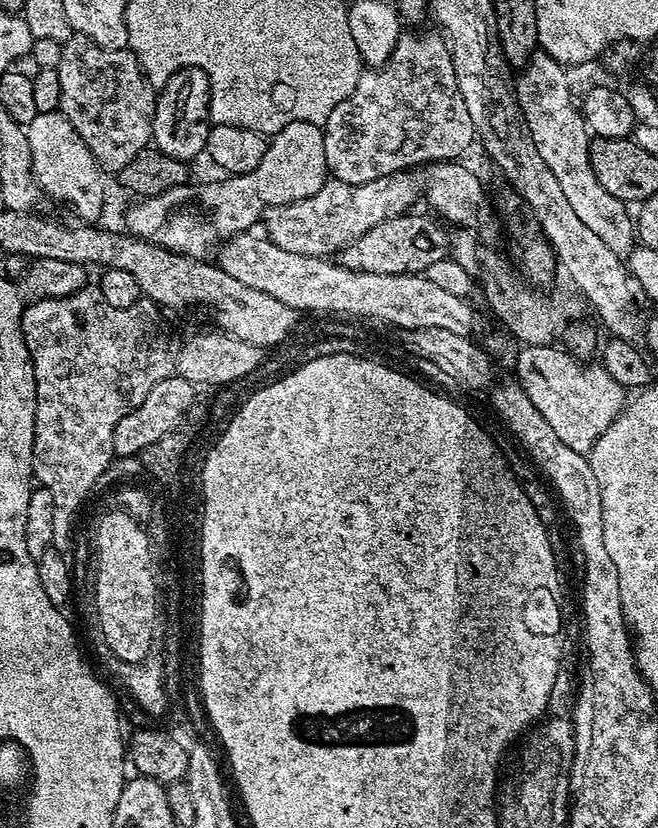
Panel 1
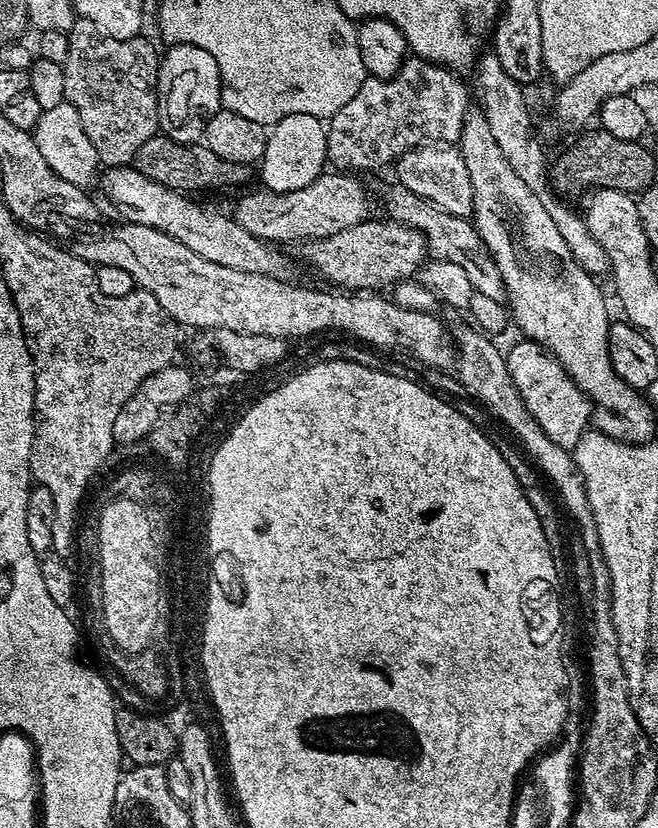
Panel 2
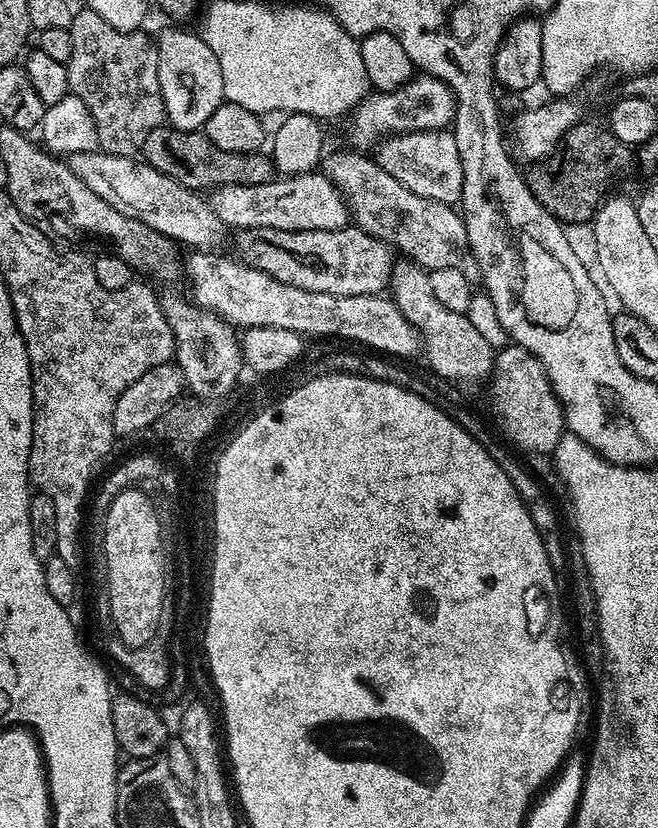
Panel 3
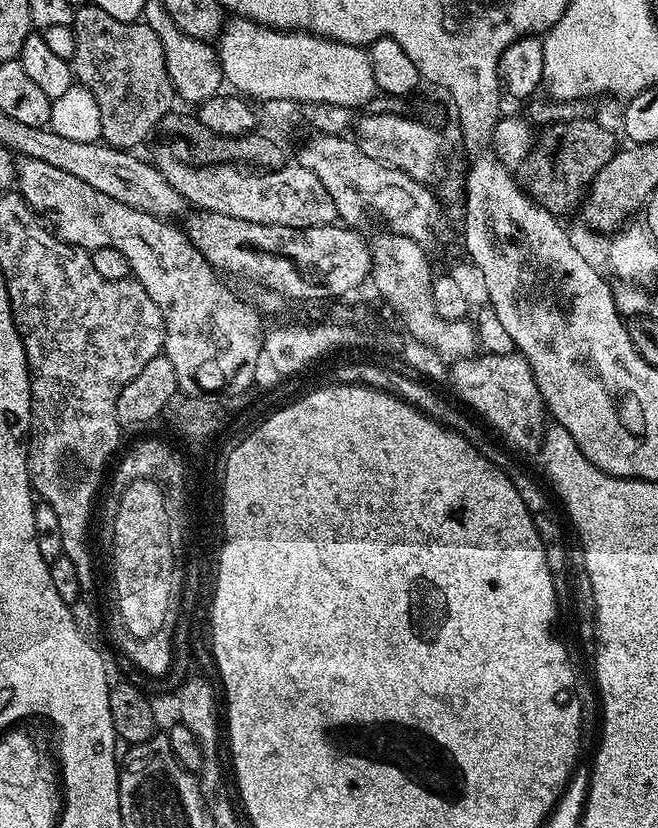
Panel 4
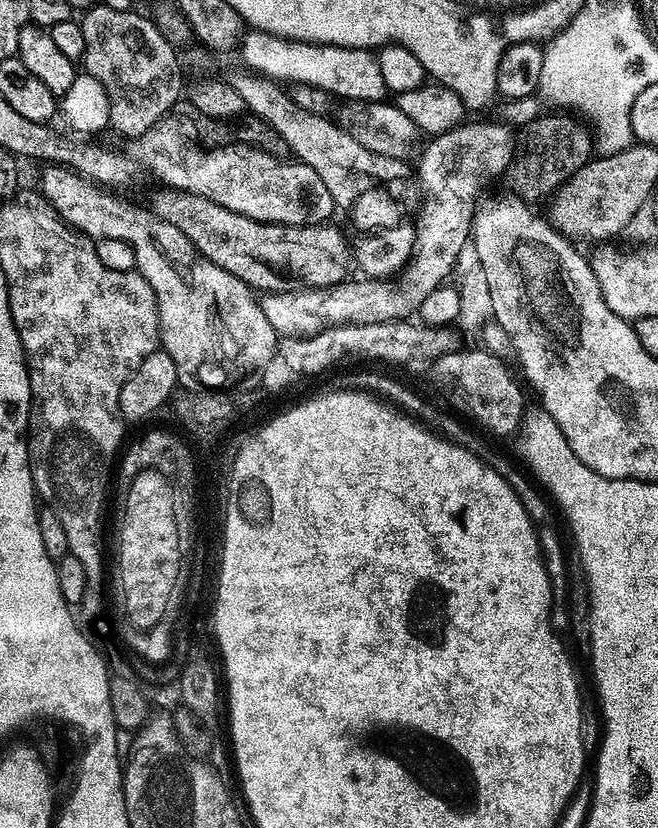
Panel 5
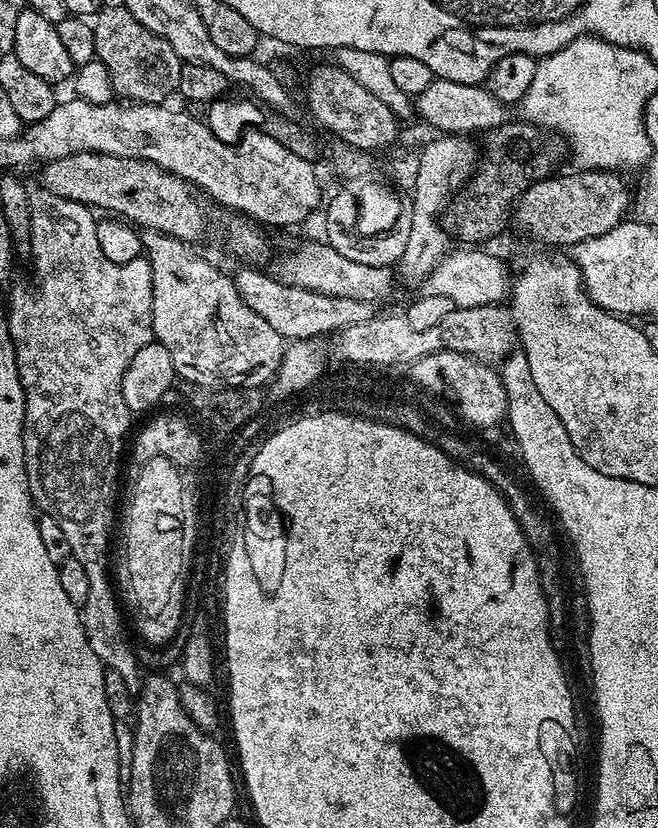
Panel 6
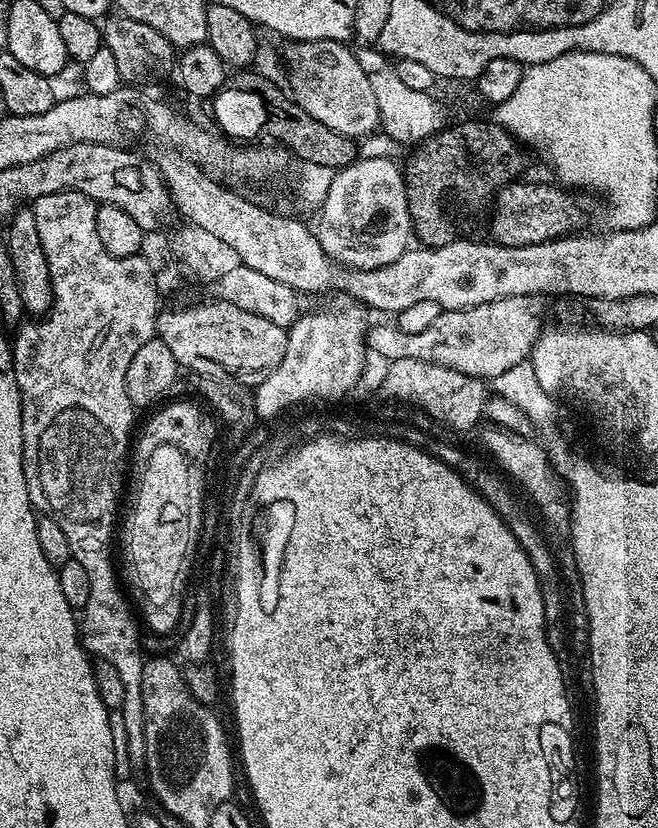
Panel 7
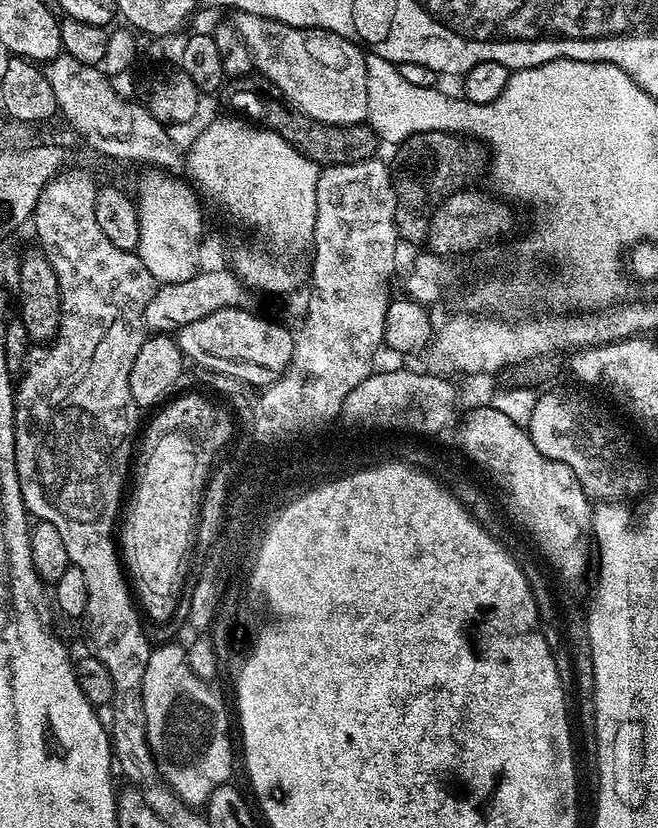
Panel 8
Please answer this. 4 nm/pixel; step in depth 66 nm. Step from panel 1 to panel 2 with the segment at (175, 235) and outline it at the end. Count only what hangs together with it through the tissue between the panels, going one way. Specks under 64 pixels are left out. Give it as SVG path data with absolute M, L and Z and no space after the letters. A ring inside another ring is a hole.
M290 114L271 125L266 154L258 165L258 180L270 192L302 190L322 175L328 163L328 130L325 121L310 114Z

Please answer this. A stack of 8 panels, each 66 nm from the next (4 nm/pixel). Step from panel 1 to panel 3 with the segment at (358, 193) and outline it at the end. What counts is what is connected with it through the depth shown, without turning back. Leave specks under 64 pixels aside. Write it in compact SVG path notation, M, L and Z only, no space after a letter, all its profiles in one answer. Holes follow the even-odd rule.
M319 171L284 176L262 186L226 184L211 193L212 209L229 229L273 228L274 230L338 230L350 224L346 197Z

